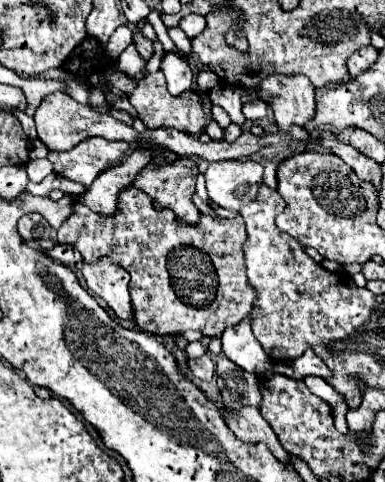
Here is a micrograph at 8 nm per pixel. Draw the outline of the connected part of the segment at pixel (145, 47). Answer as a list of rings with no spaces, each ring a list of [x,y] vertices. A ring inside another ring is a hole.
[[[144,20],[140,21],[136,30],[134,30],[134,36],[132,36],[132,44],[136,46],[136,50],[138,50],[138,54],[142,56],[142,60],[144,60],[144,64],[152,58],[152,54],[154,54],[154,46],[152,46],[152,42],[142,34],[142,28],[144,26]]]

